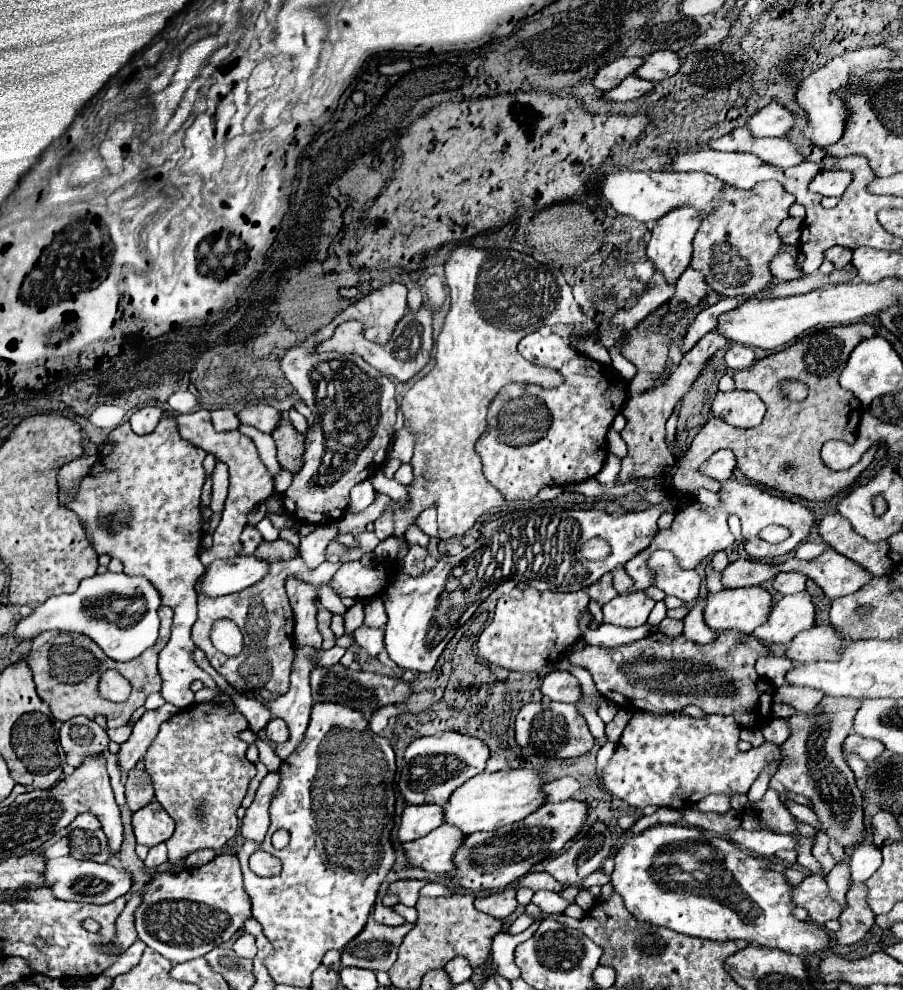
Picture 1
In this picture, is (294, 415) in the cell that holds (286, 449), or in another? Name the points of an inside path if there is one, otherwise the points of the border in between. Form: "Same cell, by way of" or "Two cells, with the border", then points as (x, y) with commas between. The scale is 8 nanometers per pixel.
Two cells, with the border (288, 411), (289, 418), (294, 428), (304, 436)

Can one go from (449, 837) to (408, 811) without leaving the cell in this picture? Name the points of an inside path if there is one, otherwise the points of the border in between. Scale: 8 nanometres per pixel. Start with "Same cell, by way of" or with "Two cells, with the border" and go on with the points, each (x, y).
Two cells, with the border (403, 842), (413, 841), (417, 838), (422, 838), (425, 834), (431, 833), (431, 830), (438, 829), (438, 827), (442, 826), (444, 823)

